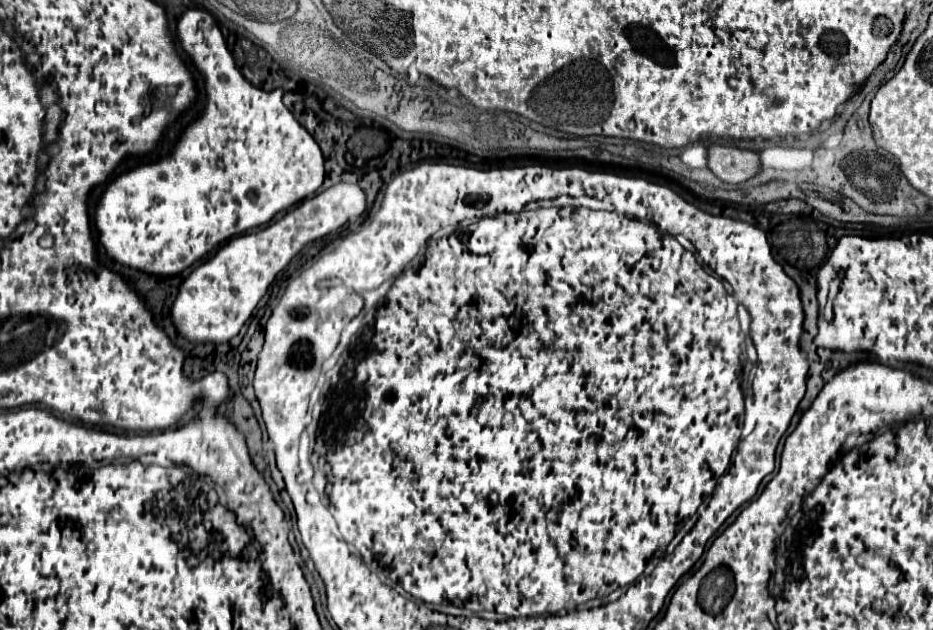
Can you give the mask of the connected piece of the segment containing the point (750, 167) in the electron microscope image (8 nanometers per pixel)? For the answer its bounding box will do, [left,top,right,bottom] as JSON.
[709,144,761,184]

